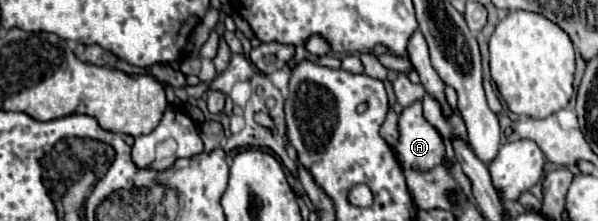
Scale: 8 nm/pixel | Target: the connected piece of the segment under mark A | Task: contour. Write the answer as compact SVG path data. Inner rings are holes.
M421 101L405 107L399 115L399 139L393 145L403 169L429 171L445 159L445 145L439 131L423 117Z

